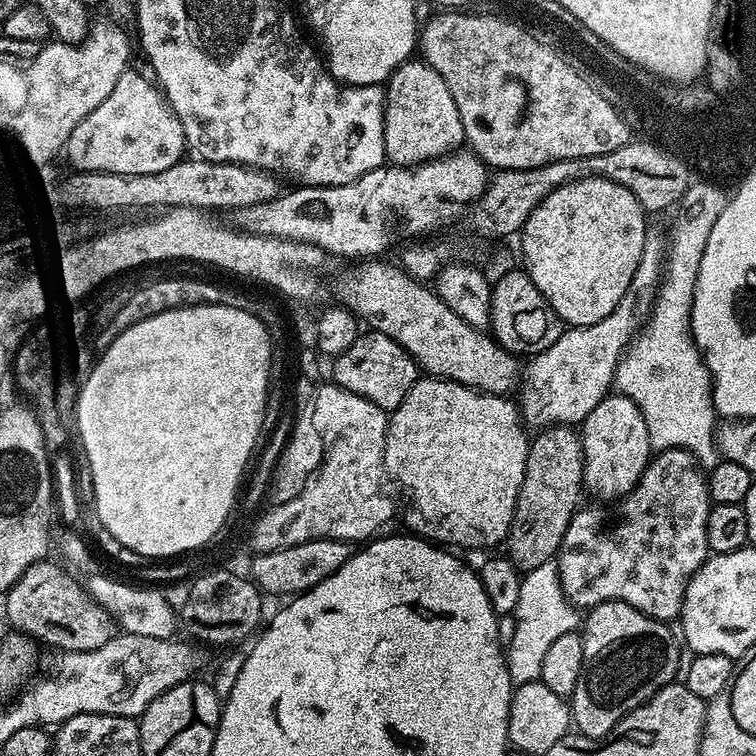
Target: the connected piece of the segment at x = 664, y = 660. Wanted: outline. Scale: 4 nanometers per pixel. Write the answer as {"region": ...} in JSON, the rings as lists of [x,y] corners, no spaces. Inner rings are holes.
{"region":[[[606,600],[587,609],[582,620],[582,674],[578,674],[578,686],[574,686],[570,697],[572,723],[579,735],[597,738],[607,736],[625,714],[639,708],[659,688],[677,679],[682,668],[682,644],[677,633],[672,633],[668,628],[671,627],[665,621],[655,620],[621,600]]]}

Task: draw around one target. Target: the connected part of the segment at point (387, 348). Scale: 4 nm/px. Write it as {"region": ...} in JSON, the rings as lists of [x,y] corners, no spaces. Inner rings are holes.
{"region":[[[383,330],[376,332],[365,331],[338,357],[335,357],[335,383],[341,384],[360,396],[373,400],[380,408],[391,410],[397,408],[406,398],[418,379],[418,365],[416,359],[392,336]]]}

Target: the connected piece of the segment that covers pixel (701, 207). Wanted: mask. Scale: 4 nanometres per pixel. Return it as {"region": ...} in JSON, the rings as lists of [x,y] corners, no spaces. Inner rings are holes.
{"region":[[[689,183],[680,197],[680,213],[672,224],[672,236],[670,232],[670,243],[666,248],[666,275],[656,294],[656,301],[652,303],[652,311],[616,367],[615,391],[630,398],[642,410],[650,442],[656,450],[680,448],[684,432],[692,432],[692,428],[684,428],[692,416],[696,416],[696,420],[704,420],[704,416],[708,416],[708,420],[715,424],[718,420],[716,409],[712,407],[708,367],[692,340],[690,324],[698,262],[702,260],[702,250],[706,248],[710,229],[728,201],[726,192],[716,185],[719,183],[710,183],[714,184]]]}

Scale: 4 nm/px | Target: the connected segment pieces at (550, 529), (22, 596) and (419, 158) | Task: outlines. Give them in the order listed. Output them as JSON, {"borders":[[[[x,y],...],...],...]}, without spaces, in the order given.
{"borders":[[[[552,425],[541,429],[536,436],[528,445],[526,471],[506,541],[509,559],[524,572],[559,553],[566,527],[581,503],[580,492],[584,490],[584,442],[581,433],[571,425]]],[[[50,558],[32,563],[20,576],[19,580],[8,589],[6,608],[9,623],[23,633],[35,636],[38,634],[44,641],[58,646],[57,649],[69,652],[85,652],[104,645],[116,634],[116,622],[109,611],[93,599],[90,591],[64,568],[51,561]]],[[[410,58],[400,64],[385,87],[385,151],[389,155],[402,154],[403,163],[413,164],[447,155],[464,141],[457,103],[440,72],[422,58]]]]}

